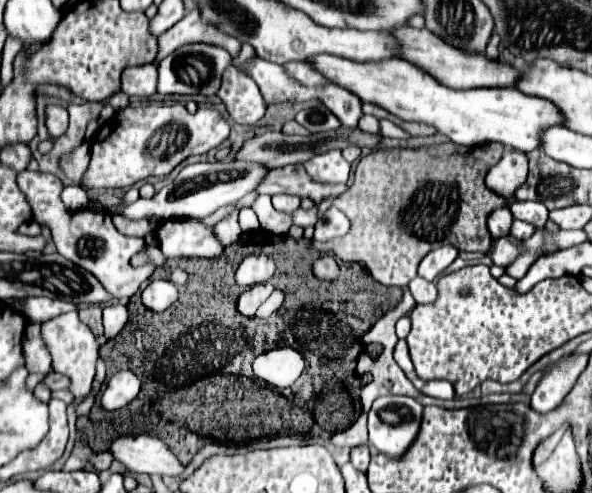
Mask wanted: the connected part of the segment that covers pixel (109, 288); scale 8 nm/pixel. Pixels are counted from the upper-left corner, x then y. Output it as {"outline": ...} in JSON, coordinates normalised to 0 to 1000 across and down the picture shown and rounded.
{"outline":[[[42,343],[29,359],[29,375],[42,391],[46,408],[52,412],[56,444],[66,456],[83,460],[90,493],[106,521],[113,521],[127,538],[154,550],[171,570],[177,590],[188,594],[194,606],[221,606],[238,586],[242,570],[248,566],[245,538],[225,542],[221,521],[245,505],[242,485],[204,477],[194,465],[184,432],[160,432],[160,428],[118,432],[101,400],[108,381],[106,373],[86,351]]]}

